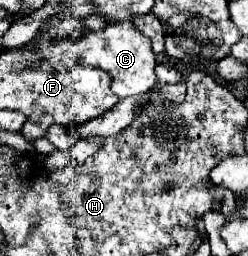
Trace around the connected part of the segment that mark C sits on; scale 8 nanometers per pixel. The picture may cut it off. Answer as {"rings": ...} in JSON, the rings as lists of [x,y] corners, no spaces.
{"rings":[[[113,22],[101,32],[87,32],[79,40],[79,62],[85,66],[97,66],[110,77],[110,88],[119,98],[137,96],[149,92],[155,82],[155,52],[151,50],[151,40],[143,36],[131,22]]]}

